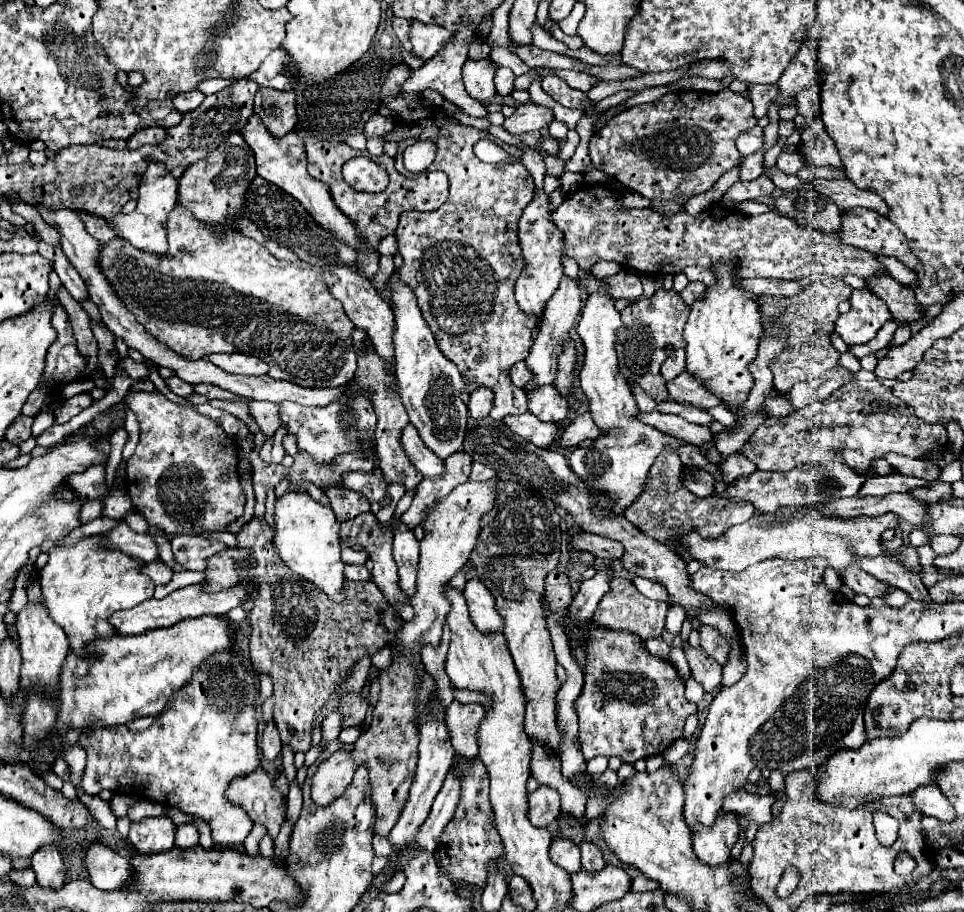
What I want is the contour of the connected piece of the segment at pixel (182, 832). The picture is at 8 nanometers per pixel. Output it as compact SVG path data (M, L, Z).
M191 824L177 826L177 832L175 832L175 844L177 844L177 846L181 846L181 848L191 848L191 846L199 844L197 828L195 828L195 826L191 826Z

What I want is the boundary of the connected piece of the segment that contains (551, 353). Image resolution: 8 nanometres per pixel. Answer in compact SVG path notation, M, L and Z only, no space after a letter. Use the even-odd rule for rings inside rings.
M563 276L563 282L559 284L559 288L555 290L555 294L551 296L549 304L547 304L547 310L545 310L545 316L543 316L543 324L539 328L539 334L535 338L535 344L527 356L527 366L529 370L533 372L533 382L529 382L525 386L525 392L531 392L533 388L537 386L543 386L543 384L553 384L555 380L555 374L557 374L557 358L559 358L559 352L561 352L561 340L569 334L577 314L581 312L581 290L579 290L579 284L577 280L569 278L569 276Z

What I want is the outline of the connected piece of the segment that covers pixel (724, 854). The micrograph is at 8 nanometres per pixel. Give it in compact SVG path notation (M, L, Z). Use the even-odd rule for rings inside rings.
M725 812L707 828L697 824L693 828L693 850L697 858L709 866L725 864L733 844L739 840L739 830L739 816L735 812Z

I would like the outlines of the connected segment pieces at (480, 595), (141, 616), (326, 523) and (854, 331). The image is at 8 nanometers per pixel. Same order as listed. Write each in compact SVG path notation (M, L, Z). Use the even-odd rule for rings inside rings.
M469 580L463 596L469 606L471 622L475 624L475 628L479 628L479 632L483 634L503 632L503 618L495 610L495 598L483 586L481 580Z
M193 584L193 586L187 586L187 588L175 590L175 592L171 592L169 596L165 596L161 600L149 598L147 602L135 606L131 610L119 610L119 612L115 612L115 616L111 616L111 626L115 628L115 632L119 632L123 636L133 636L133 634L143 634L147 630L173 626L173 624L177 624L177 622L181 622L185 618L197 618L197 616L205 616L205 614L225 616L231 608L241 606L247 598L251 598L249 586L251 584L237 584L235 588L209 594L209 592L203 590L203 584Z
M289 490L275 500L273 514L273 548L279 552L281 560L297 572L299 576L313 582L321 588L329 600L347 602L347 596L341 592L345 576L341 562L341 544L339 544L339 522L329 506L319 504L307 492Z
M853 290L849 298L851 310L837 318L835 334L839 334L849 346L865 344L875 338L877 330L891 320L889 310L882 300L873 298L869 292Z

